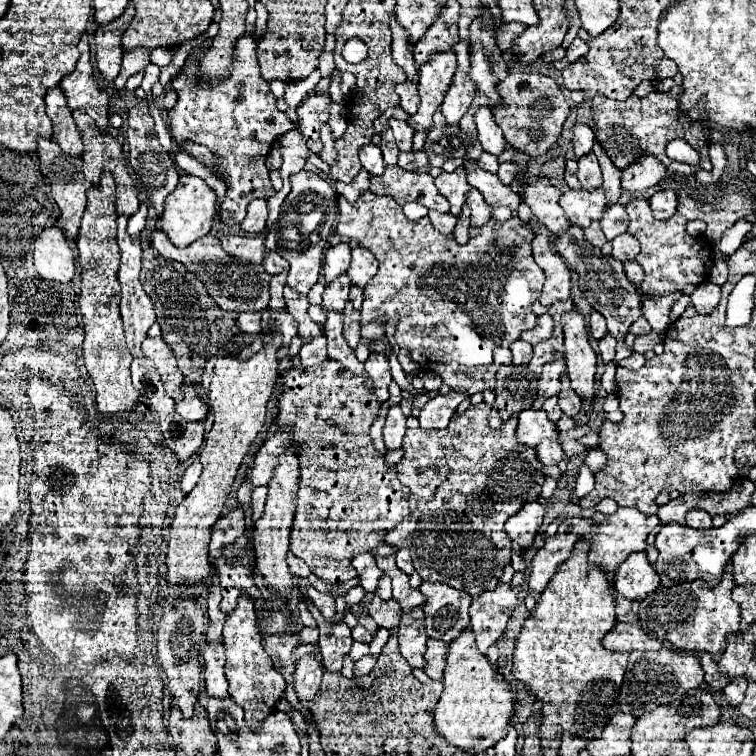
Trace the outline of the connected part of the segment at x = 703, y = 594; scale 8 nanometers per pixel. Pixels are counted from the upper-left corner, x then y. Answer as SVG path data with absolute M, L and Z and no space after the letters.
M724 571L720 585L707 587L704 581L680 583L674 587L660 587L640 603L640 627L654 639L670 641L674 647L690 653L724 653L726 635L738 631L740 609L732 601L732 573Z

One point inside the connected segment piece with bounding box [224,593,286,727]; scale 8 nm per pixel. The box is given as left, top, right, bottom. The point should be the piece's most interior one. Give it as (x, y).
(255, 685)

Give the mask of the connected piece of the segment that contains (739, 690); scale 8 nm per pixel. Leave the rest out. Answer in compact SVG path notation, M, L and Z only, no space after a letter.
M734 679L730 681L726 687L724 687L724 699L728 699L732 705L740 705L742 699L744 699L744 693L746 693L746 685L748 681L746 679Z

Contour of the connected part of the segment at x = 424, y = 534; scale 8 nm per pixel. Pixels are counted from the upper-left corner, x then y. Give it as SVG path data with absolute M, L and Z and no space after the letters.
M478 403L464 413L454 413L450 425L440 431L408 429L404 437L404 459L396 465L402 485L406 485L416 497L418 505L410 517L400 521L384 543L402 549L408 547L414 553L414 569L422 581L444 583L454 589L466 591L470 597L476 597L488 589L494 589L502 577L502 569L510 565L510 537L504 531L508 517L518 513L526 501L536 501L544 485L542 463L536 457L532 447L526 447L516 441L516 417L510 417L500 429L488 425L490 405Z

